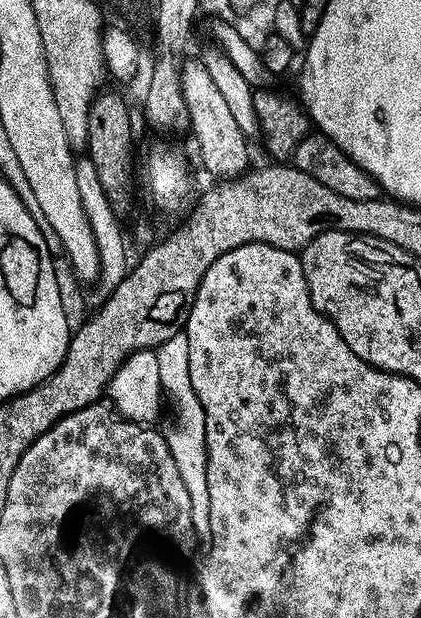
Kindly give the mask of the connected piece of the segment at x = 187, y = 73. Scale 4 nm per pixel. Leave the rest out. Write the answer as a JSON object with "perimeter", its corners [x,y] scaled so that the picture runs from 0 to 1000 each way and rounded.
{"perimeter":[[[477,99],[435,100],[432,150],[449,183],[444,201],[456,209],[461,231],[470,236],[470,257],[480,262],[482,273],[494,282],[511,283],[506,288],[518,293],[544,293],[584,282],[596,269],[596,233],[561,202],[546,173],[530,162],[530,152],[520,149]]]}

